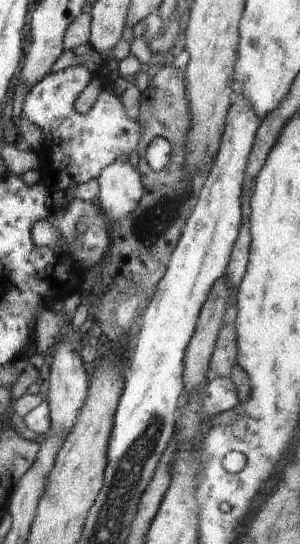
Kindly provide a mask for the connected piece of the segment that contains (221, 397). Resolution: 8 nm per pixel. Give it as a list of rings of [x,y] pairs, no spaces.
[[[212,377],[203,389],[201,415],[213,417],[216,413],[229,413],[239,405],[239,397],[230,377]]]

